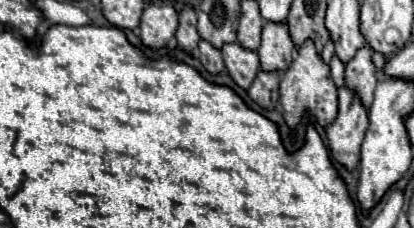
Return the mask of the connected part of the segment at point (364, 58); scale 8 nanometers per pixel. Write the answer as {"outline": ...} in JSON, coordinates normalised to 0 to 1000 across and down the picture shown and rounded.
{"outline":[[[884,193],[836,281],[836,377],[845,377],[850,395],[865,404],[865,421],[874,430],[884,474],[894,474],[894,456],[899,456],[903,386],[913,368],[908,298],[899,281],[899,237],[903,237],[903,219]]]}

